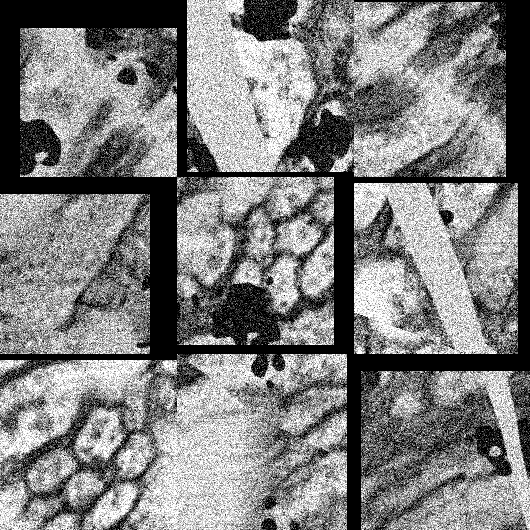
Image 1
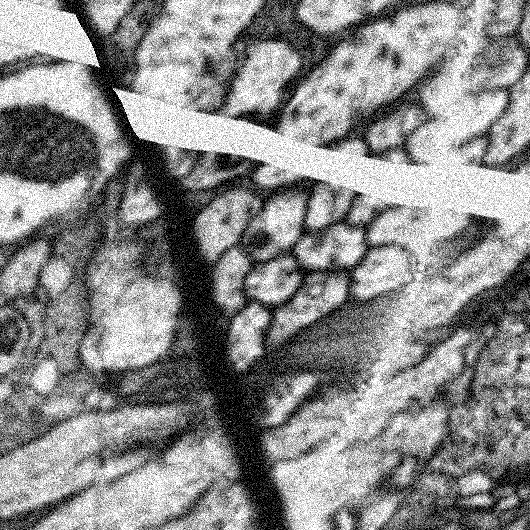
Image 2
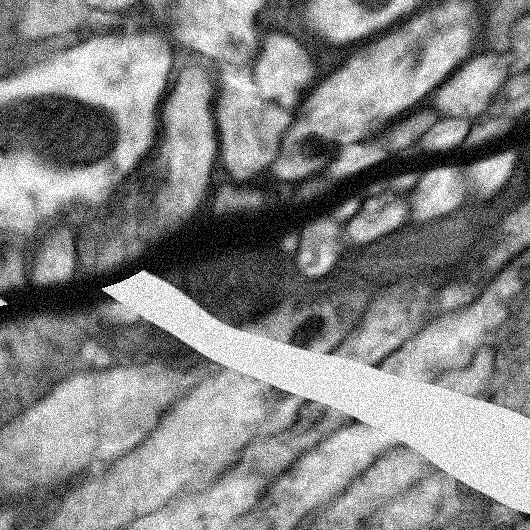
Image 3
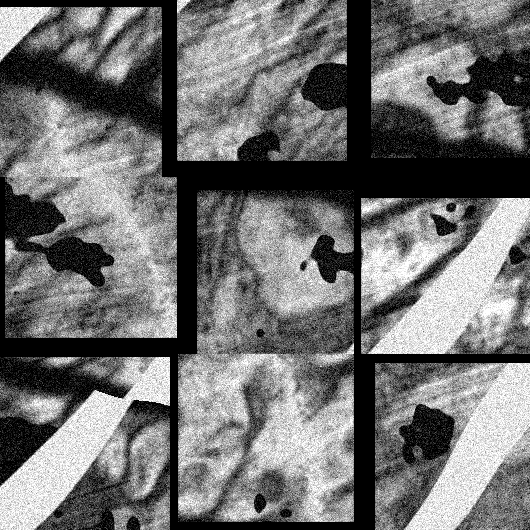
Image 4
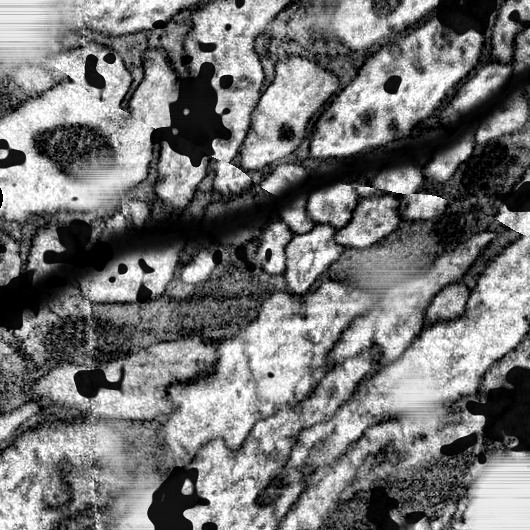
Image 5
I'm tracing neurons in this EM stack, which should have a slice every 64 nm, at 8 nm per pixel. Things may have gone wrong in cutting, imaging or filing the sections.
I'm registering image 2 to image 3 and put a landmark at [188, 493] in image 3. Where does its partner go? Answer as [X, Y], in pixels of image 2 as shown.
[204, 501]

